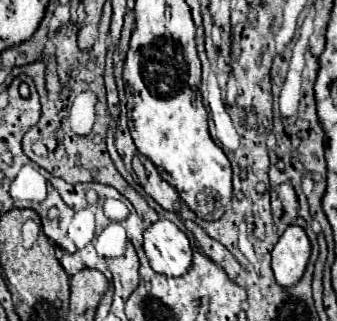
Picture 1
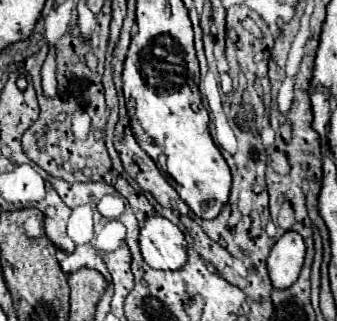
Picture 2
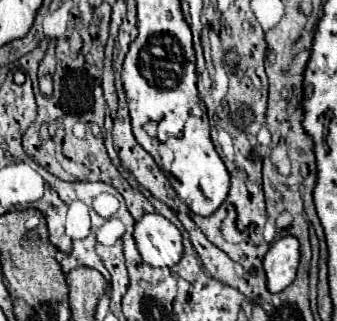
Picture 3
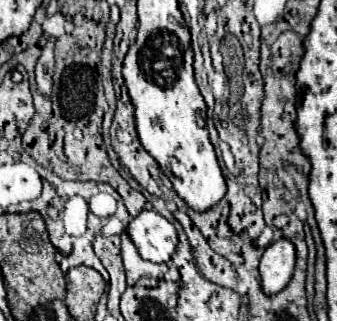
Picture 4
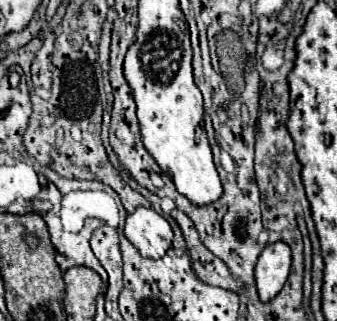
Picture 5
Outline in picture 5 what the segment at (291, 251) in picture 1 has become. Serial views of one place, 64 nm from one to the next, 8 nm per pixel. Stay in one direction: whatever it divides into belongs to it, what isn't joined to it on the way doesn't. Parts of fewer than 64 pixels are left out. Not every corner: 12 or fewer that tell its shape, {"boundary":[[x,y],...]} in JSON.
{"boundary":[[286,242],[264,248],[256,264],[262,302],[288,280],[292,252]]}

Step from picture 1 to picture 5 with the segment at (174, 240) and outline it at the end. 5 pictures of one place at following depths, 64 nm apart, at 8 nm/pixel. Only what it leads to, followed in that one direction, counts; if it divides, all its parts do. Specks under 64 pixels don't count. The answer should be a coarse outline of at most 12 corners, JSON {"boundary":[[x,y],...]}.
{"boundary":[[152,208],[128,214],[124,236],[144,258],[172,246],[170,224]]}

